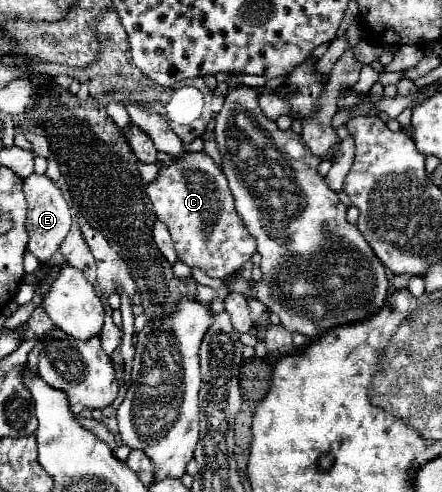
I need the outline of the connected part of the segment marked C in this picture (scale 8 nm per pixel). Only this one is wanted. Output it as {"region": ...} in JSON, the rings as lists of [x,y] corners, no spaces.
{"region":[[[185,153],[173,165],[161,165],[155,183],[147,185],[149,199],[175,243],[177,259],[189,267],[199,267],[207,275],[225,279],[233,275],[255,253],[255,239],[239,219],[227,179],[207,153]]]}

